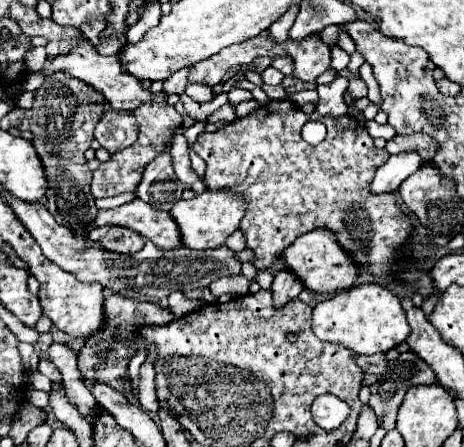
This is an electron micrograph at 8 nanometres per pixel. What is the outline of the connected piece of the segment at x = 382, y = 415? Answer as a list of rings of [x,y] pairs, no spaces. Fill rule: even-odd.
[[[402,353],[398,359],[390,361],[386,371],[378,375],[378,381],[370,385],[370,407],[374,409],[380,427],[386,431],[396,427],[396,413],[402,405],[404,393],[412,385],[430,385],[436,375],[428,363],[424,363],[416,353]]]

